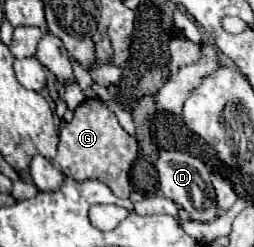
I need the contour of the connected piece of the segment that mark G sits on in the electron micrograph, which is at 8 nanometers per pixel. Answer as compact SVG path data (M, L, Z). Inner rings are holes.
M86 99L74 111L74 119L60 129L60 145L56 157L52 159L52 165L58 171L62 171L68 179L74 181L98 179L106 183L116 197L128 197L132 193L128 173L134 159L136 139L120 127L116 115L106 107L104 101Z

